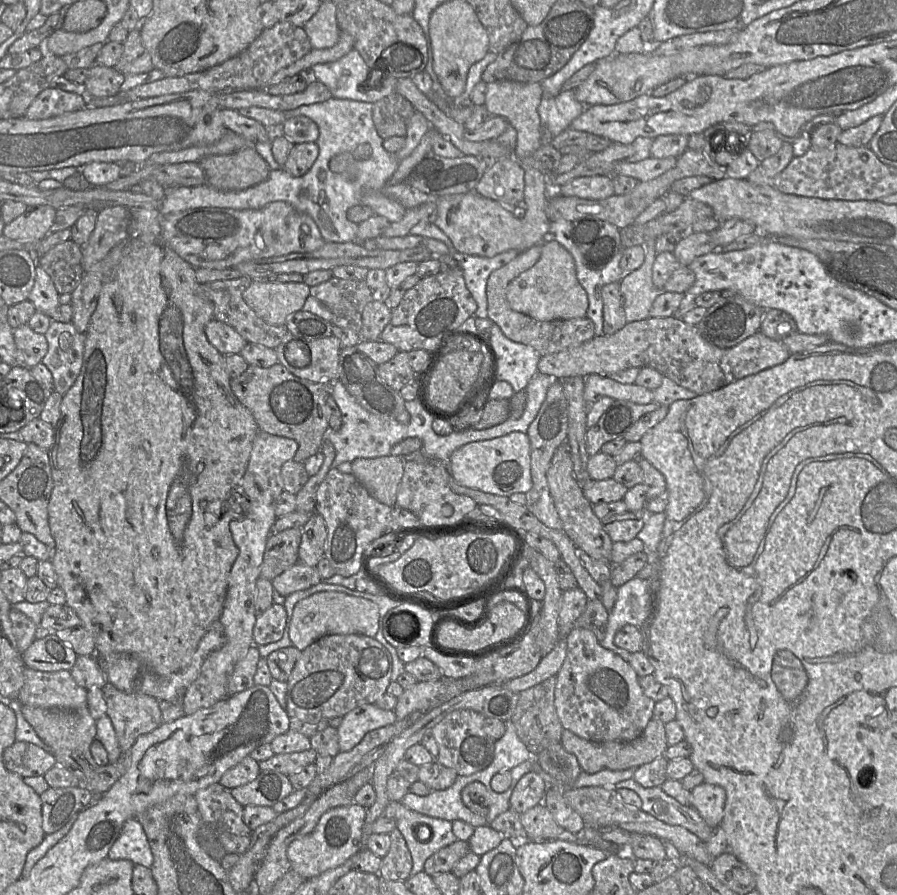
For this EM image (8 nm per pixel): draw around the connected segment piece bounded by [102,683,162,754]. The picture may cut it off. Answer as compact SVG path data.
M110 683L102 688L111 719L123 754L129 753L140 735L162 724L161 702L149 695L128 693Z

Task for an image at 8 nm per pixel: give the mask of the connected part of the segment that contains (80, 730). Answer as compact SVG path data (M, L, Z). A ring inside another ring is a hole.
M22 705L22 714L33 727L39 738L52 748L56 764L75 774L80 784L87 783L94 777L98 765L91 754L91 744L97 736L96 720L87 707L77 710L62 710L58 708L41 708Z

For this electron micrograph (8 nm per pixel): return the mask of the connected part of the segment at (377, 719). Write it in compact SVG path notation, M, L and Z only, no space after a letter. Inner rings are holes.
M364 704L343 716L337 728L339 750L350 751L368 732L395 723L393 710L383 710L375 704Z

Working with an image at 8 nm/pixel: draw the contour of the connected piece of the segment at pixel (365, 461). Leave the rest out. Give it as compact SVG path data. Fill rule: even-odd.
M403 456L357 458L351 462L352 474L377 501L389 507L396 505L396 495L403 476Z

